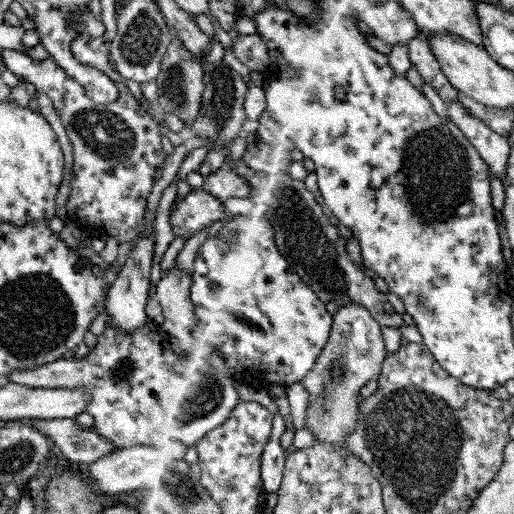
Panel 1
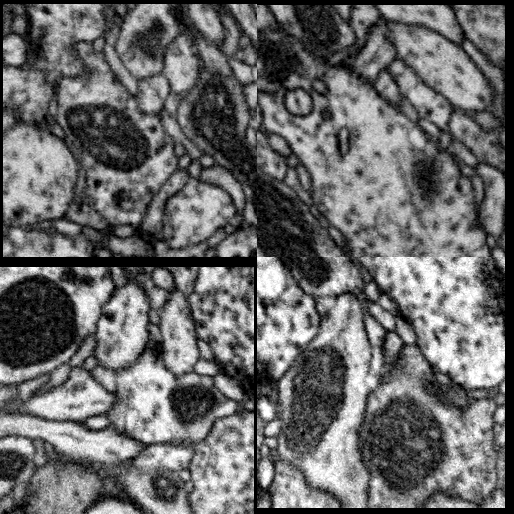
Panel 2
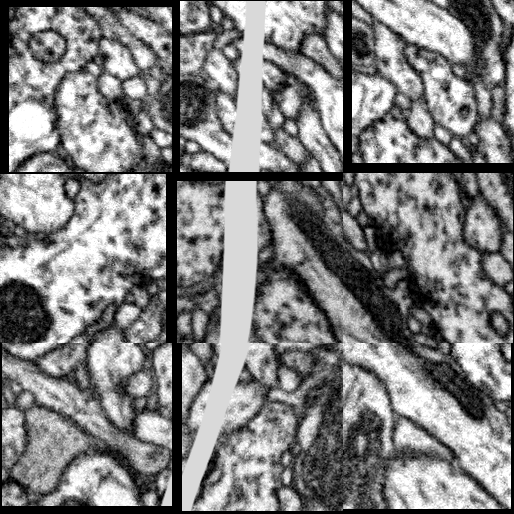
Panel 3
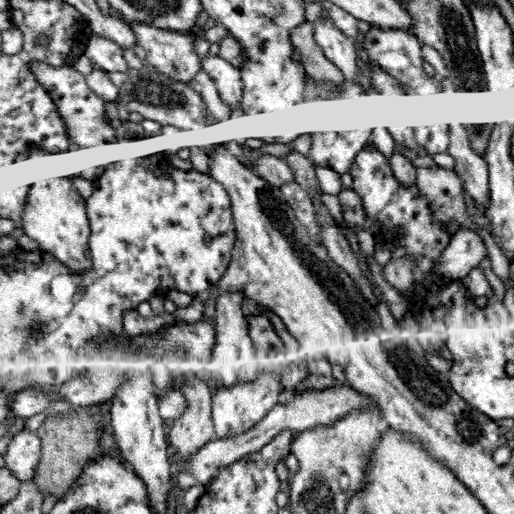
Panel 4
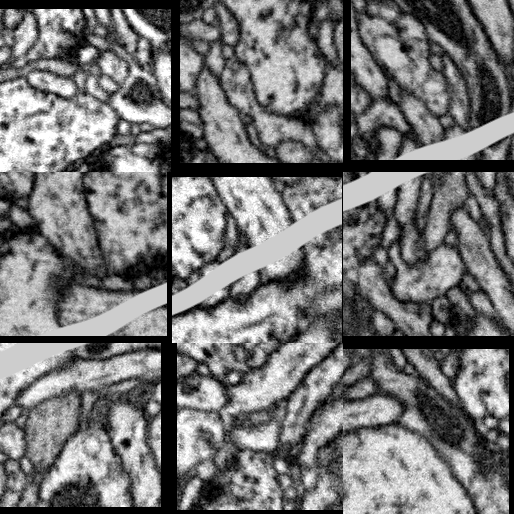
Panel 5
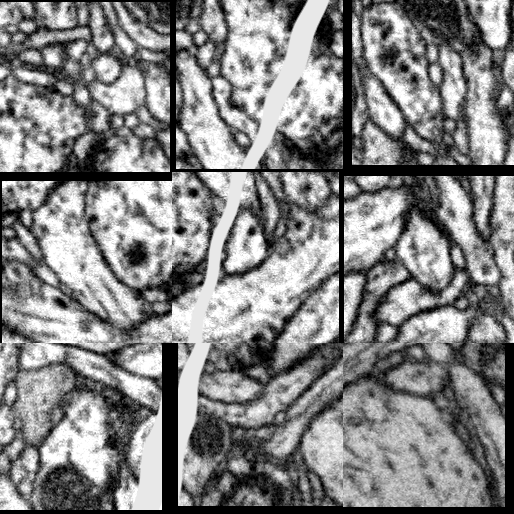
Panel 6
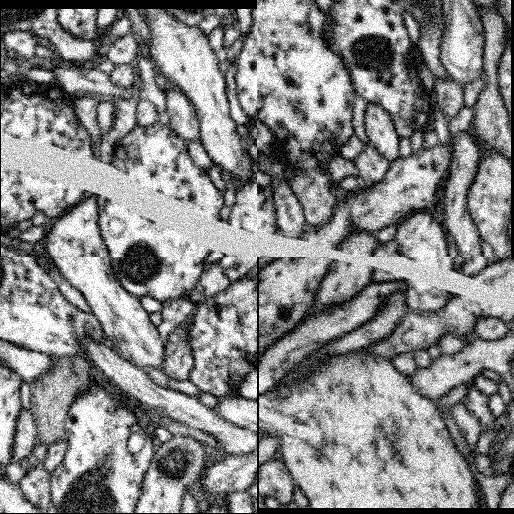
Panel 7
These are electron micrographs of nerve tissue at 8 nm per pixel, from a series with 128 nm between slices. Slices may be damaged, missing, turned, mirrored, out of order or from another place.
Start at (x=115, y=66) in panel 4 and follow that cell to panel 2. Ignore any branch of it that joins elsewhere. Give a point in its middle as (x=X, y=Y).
(x=148, y=31)

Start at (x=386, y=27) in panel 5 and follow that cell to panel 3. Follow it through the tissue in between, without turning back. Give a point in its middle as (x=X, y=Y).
(x=447, y=96)

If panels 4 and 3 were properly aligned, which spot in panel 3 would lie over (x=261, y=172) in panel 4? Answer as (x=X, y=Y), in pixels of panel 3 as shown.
(x=289, y=165)

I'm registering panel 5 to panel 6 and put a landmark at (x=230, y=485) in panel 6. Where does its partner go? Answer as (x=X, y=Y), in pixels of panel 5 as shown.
(x=221, y=493)

